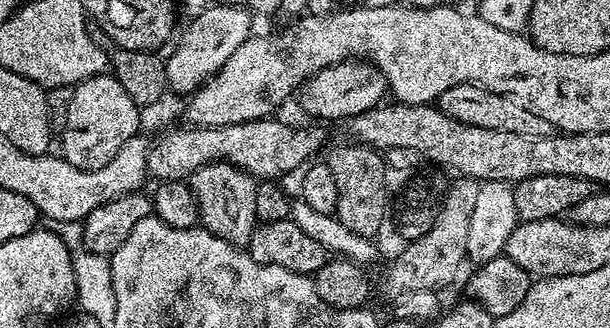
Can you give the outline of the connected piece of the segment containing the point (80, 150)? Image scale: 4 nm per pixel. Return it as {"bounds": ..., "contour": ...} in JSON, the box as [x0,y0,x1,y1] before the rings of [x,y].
{"bounds":[61,74,140,171],"contour":[[[113,74],[97,75],[79,83],[68,101],[68,121],[61,131],[64,151],[61,158],[68,160],[76,169],[91,171],[100,169],[120,153],[120,149],[136,134],[139,134],[138,115],[140,108],[124,93],[124,85]]]}

